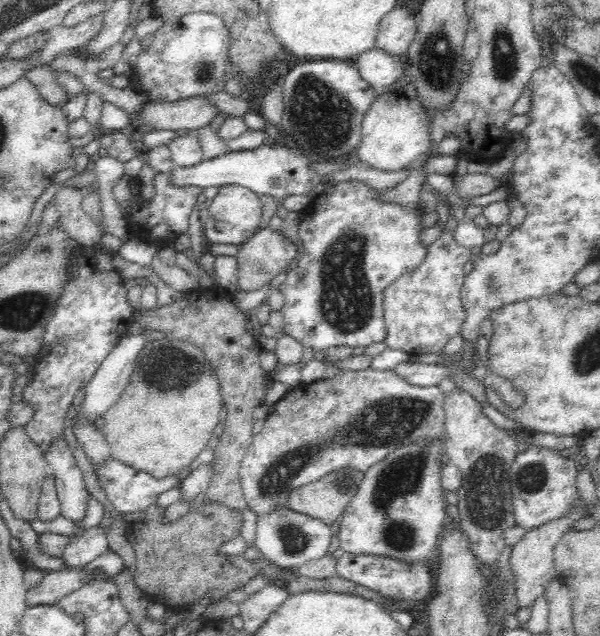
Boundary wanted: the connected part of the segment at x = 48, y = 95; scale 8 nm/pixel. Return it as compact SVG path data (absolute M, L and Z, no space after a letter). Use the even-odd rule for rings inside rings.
M35 64L35 66L31 66L29 70L25 70L25 72L23 72L23 77L29 80L31 84L35 85L37 92L41 95L41 99L43 99L45 103L49 103L51 107L62 108L62 106L67 104L67 101L73 96L73 94L69 94L66 91L65 86L56 81L58 71L55 70L55 68L53 68L50 64Z

